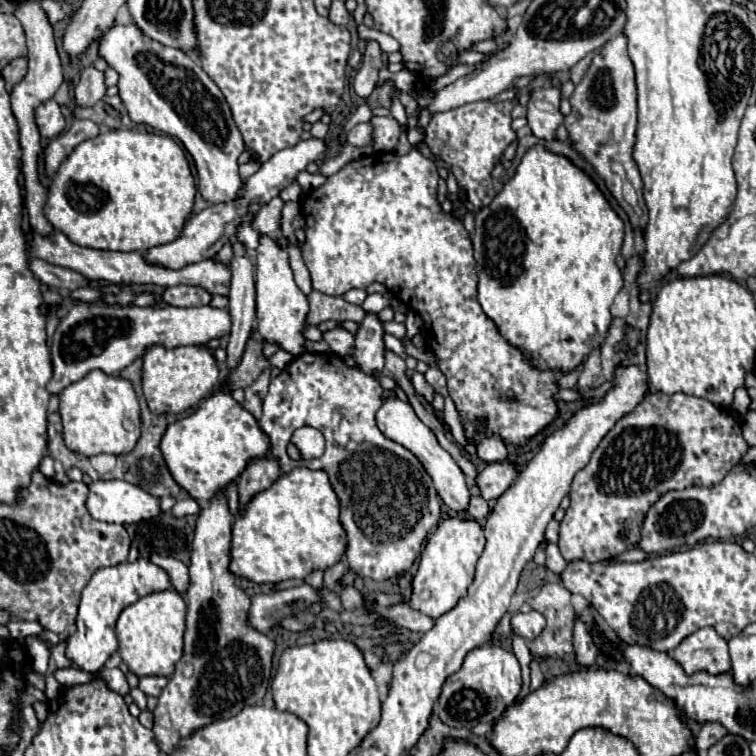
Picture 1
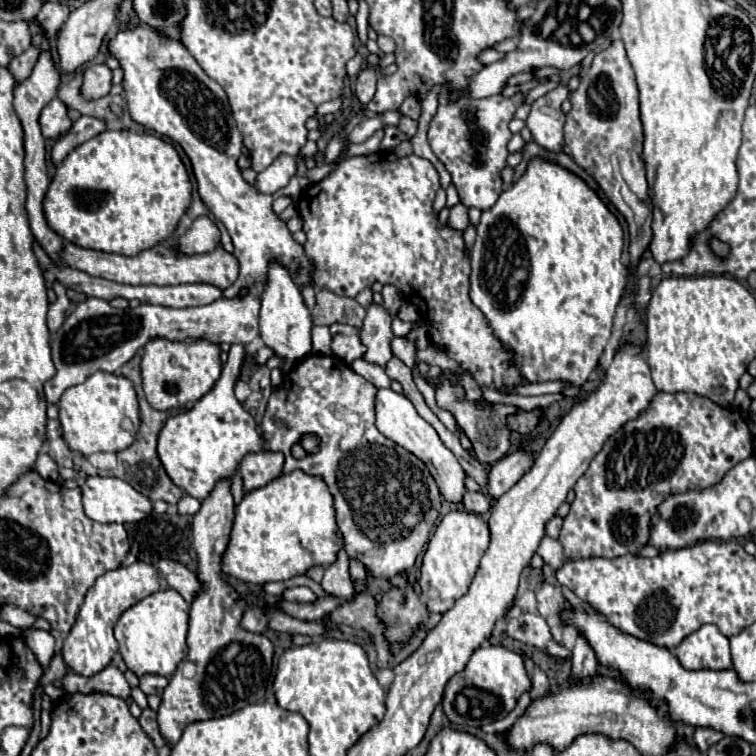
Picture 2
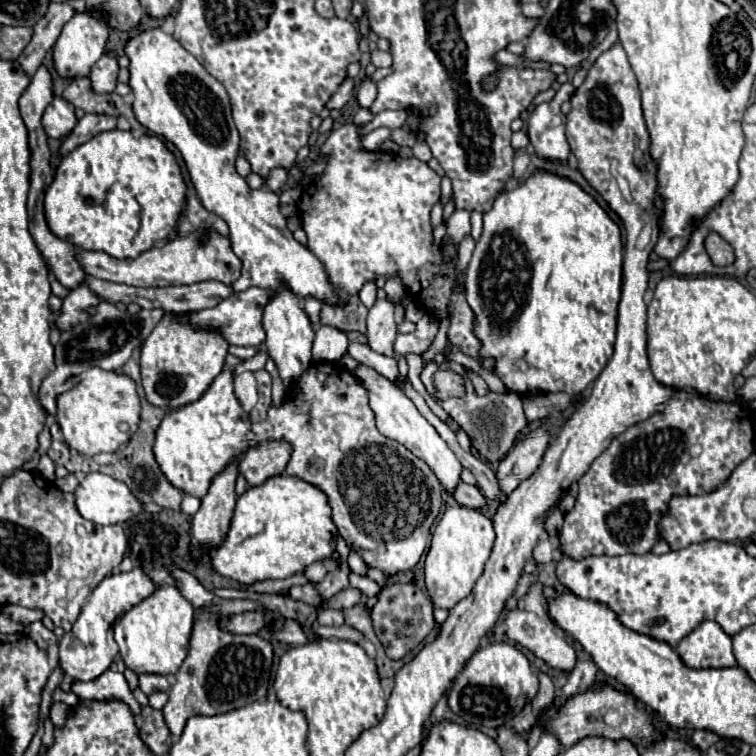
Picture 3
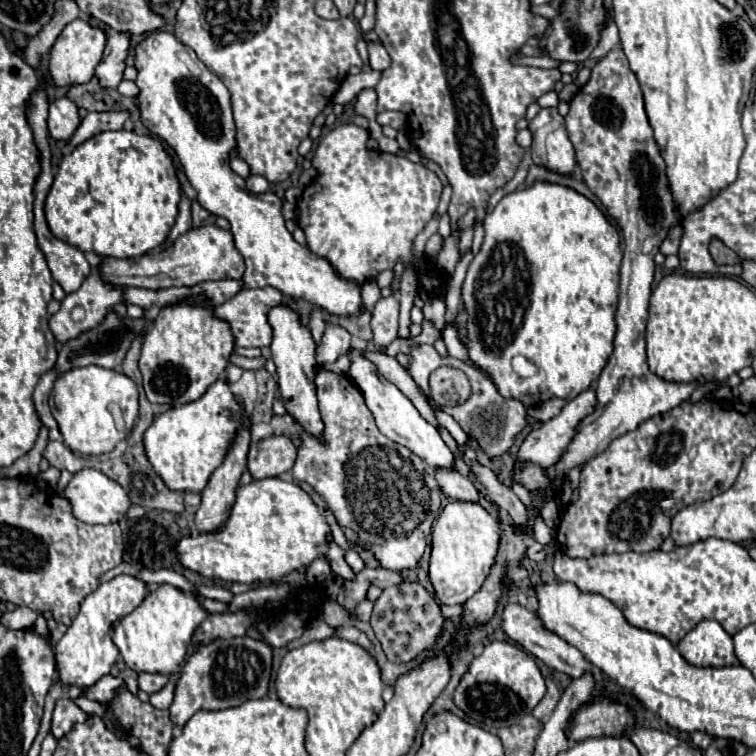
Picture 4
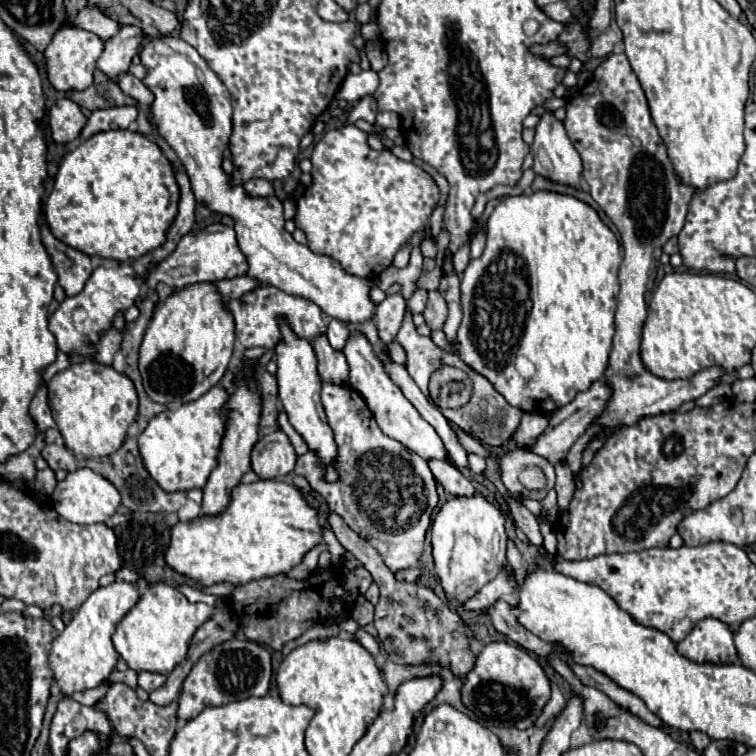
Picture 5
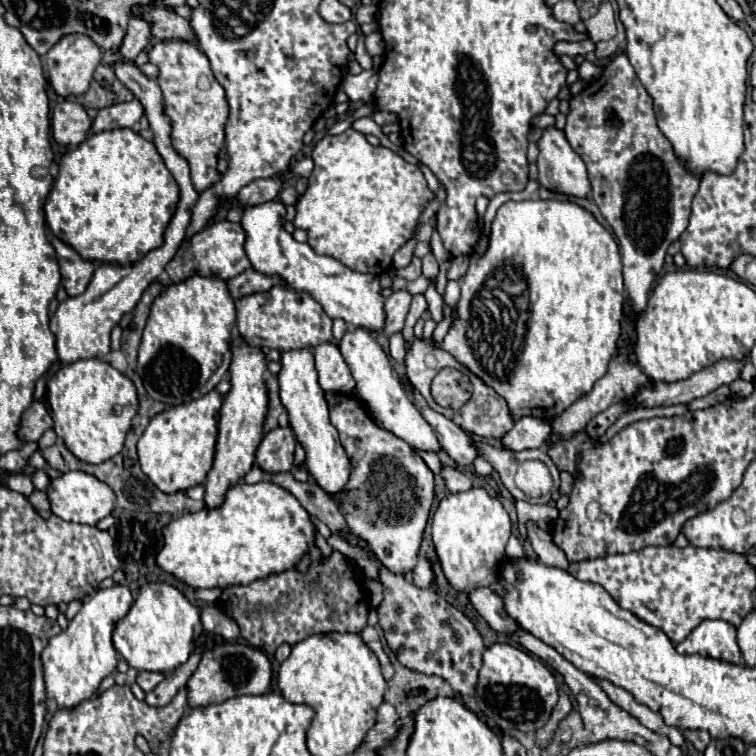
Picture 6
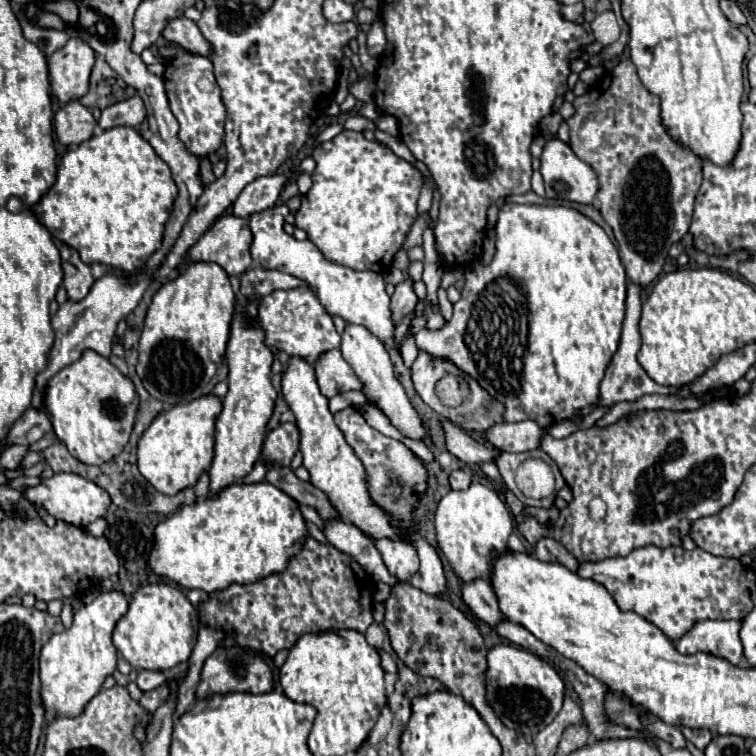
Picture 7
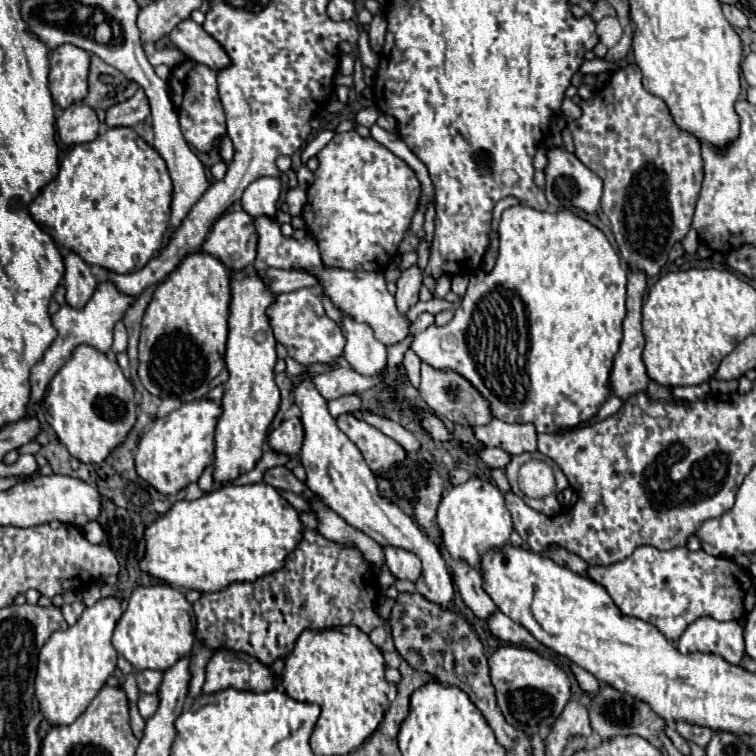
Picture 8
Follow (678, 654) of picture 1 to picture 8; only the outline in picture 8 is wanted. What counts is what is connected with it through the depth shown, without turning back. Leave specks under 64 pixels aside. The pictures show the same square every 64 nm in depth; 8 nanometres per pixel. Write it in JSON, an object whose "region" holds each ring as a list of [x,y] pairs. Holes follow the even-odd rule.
{"region":[[[698,618],[676,642],[682,654],[710,652],[718,654],[730,664],[740,664],[744,656],[744,636],[738,620],[718,622],[714,618]]]}

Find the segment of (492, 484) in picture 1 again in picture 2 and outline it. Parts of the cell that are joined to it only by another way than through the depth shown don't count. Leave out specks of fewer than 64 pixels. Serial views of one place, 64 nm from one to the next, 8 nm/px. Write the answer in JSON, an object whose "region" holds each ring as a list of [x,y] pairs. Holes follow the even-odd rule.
{"region":[[[514,452],[504,456],[500,462],[492,464],[488,470],[488,486],[486,492],[490,498],[500,498],[504,492],[508,492],[522,474],[532,466],[532,456],[524,452]]]}

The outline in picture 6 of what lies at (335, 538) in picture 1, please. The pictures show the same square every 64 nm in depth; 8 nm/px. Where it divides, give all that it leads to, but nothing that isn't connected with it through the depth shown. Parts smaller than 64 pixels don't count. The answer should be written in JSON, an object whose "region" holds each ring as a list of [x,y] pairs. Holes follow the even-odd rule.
{"region":[[[262,480],[258,484],[236,484],[228,490],[226,500],[220,508],[202,508],[196,514],[186,514],[172,520],[164,528],[164,546],[158,552],[156,562],[162,570],[174,574],[178,580],[186,582],[192,588],[228,588],[234,584],[250,584],[258,578],[294,568],[298,560],[308,552],[314,536],[316,526],[294,494],[274,484],[272,480]]]}

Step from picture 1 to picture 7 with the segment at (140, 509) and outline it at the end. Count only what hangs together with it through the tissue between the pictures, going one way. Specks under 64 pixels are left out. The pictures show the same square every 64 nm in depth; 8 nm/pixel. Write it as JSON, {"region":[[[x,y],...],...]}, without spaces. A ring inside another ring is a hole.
{"region":[[[54,474],[52,478],[42,480],[40,486],[36,488],[26,488],[22,492],[32,504],[40,504],[44,506],[56,520],[64,520],[68,524],[76,524],[76,526],[88,526],[90,522],[94,522],[96,518],[104,516],[108,506],[110,506],[110,494],[96,486],[94,482],[78,476],[78,474]]]}

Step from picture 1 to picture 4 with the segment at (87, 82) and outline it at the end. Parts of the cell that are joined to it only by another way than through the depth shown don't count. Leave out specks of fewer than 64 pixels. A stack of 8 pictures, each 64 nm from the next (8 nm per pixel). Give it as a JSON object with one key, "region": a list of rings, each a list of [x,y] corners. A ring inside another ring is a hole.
{"region":[[[114,30],[108,32],[108,44],[104,48],[104,56],[94,72],[100,86],[116,88],[120,84],[122,72],[126,68],[124,60],[126,60],[126,52],[128,52],[128,42],[130,42],[130,34],[122,34],[122,32],[114,32]]]}

